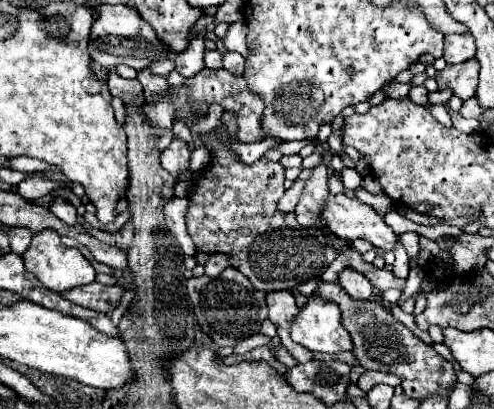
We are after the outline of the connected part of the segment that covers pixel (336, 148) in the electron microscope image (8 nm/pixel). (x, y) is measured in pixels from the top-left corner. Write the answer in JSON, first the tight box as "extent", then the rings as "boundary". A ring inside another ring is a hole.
{"extent":[327,130,344,157],"boundary":[[[341,130],[333,132],[327,140],[327,145],[329,146],[331,153],[337,155],[337,157],[341,157],[341,153],[344,149],[341,134]]]}

